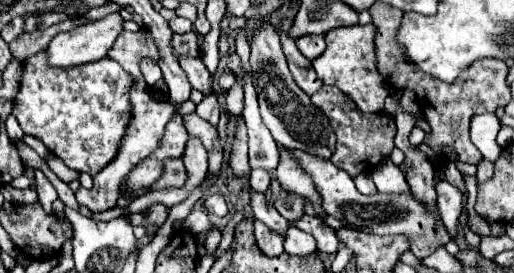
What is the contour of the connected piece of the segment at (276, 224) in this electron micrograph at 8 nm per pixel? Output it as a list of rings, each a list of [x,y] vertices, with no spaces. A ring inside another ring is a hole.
[[[251,192],[251,208],[253,208],[253,214],[257,220],[265,222],[273,232],[281,232],[281,236],[285,238],[287,236],[287,228],[291,226],[273,206],[269,206],[265,202],[265,196],[263,194],[257,194],[257,192]]]

